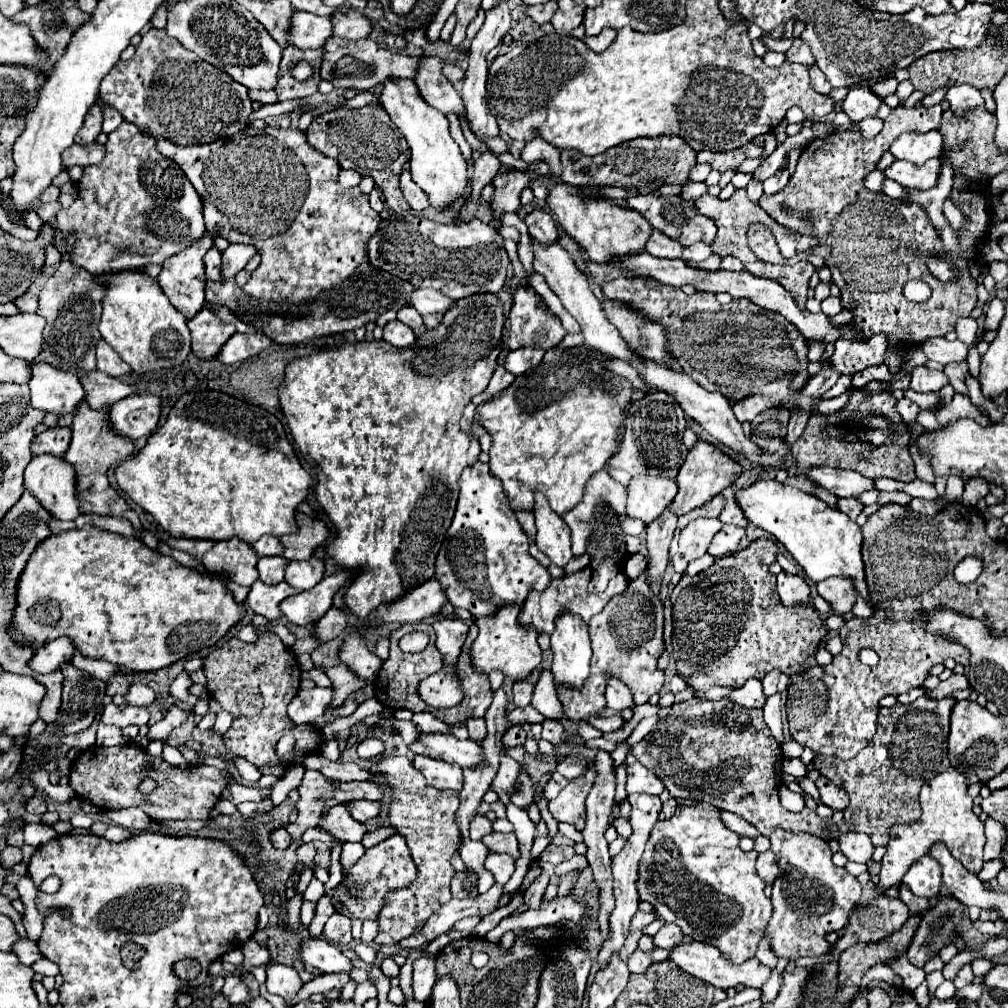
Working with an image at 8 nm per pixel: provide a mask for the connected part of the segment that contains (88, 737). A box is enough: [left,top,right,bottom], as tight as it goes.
[62,715,100,750]

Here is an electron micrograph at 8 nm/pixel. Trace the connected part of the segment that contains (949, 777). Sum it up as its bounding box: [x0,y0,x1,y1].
[875,768,985,898]

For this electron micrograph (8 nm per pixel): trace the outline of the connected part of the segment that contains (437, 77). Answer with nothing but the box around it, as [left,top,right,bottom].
[415,56,467,118]

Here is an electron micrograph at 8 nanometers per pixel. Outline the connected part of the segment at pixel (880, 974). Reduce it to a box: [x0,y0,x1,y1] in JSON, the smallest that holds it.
[855,964,902,997]

